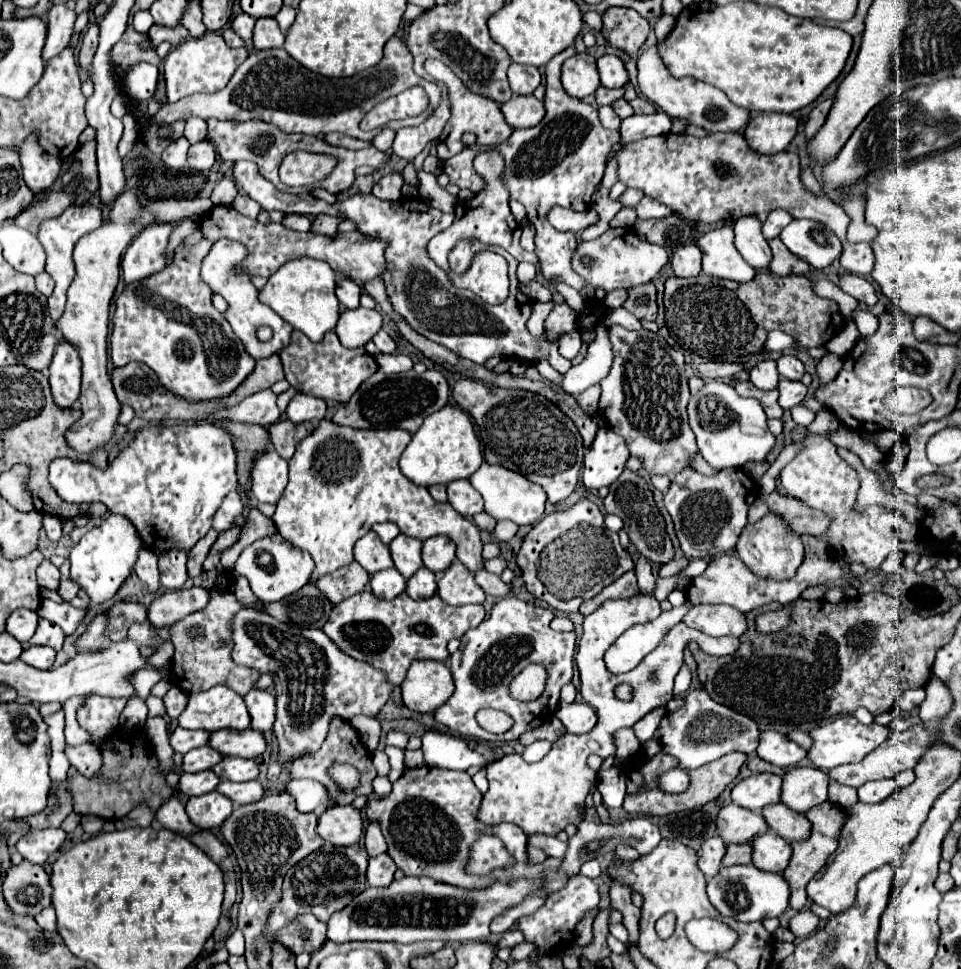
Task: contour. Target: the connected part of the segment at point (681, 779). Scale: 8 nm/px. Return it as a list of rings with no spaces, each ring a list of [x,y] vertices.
[[[704,687],[688,693],[680,709],[668,711],[662,717],[660,727],[652,737],[652,741],[662,747],[664,755],[672,755],[678,761],[676,767],[664,771],[658,777],[658,789],[666,793],[684,793],[684,789],[688,789],[690,785],[688,771],[704,763],[710,763],[714,759],[720,759],[722,755],[728,755],[732,751],[752,755],[758,747],[758,735],[760,735],[760,727],[754,719],[738,711],[732,711],[726,705],[716,703]]]

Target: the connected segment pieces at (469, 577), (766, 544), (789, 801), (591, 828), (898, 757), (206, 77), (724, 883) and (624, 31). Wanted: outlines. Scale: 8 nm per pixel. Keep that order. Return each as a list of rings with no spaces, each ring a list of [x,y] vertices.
[[[454,561],[444,575],[438,579],[438,595],[448,605],[466,605],[466,603],[484,603],[484,591],[474,581],[474,575]]]
[[[766,513],[760,521],[746,525],[740,539],[738,539],[738,555],[740,559],[758,575],[762,577],[772,577],[772,579],[786,579],[796,573],[796,567],[802,563],[804,557],[804,543],[802,537],[792,533],[780,517],[774,513]]]
[[[792,767],[784,775],[782,803],[798,813],[828,801],[828,775],[816,767]]]
[[[634,817],[634,819],[628,819],[628,821],[622,821],[622,823],[588,823],[588,821],[582,821],[578,825],[578,833],[568,839],[568,851],[564,855],[564,863],[562,863],[562,869],[568,873],[568,875],[576,875],[580,871],[580,865],[588,859],[596,859],[596,857],[604,857],[608,853],[614,853],[618,845],[630,845],[634,847],[640,855],[648,855],[652,853],[658,843],[662,841],[662,835],[660,835],[660,829],[646,817]]]
[[[922,723],[914,725],[912,729],[904,731],[904,733],[892,733],[882,745],[878,745],[874,751],[870,751],[862,761],[858,763],[848,763],[848,765],[840,765],[836,769],[830,771],[830,779],[840,783],[840,785],[848,785],[858,789],[862,783],[866,781],[874,781],[874,779],[886,779],[886,777],[896,777],[896,773],[904,771],[904,769],[912,769],[918,759],[924,755],[924,749],[928,747],[932,739],[928,737],[926,729]]]
[[[206,33],[202,39],[188,39],[168,53],[164,59],[166,95],[170,101],[178,101],[192,93],[214,93],[220,91],[238,69],[238,65],[248,57],[244,47],[230,49],[218,33]]]
[[[752,863],[744,867],[734,865],[734,867],[722,867],[720,873],[708,881],[708,897],[710,903],[720,911],[720,915],[752,923],[752,921],[762,921],[766,917],[780,917],[788,907],[790,885],[784,881],[782,875],[760,871]]]
[[[610,7],[602,19],[602,35],[606,37],[606,43],[630,57],[636,57],[650,31],[648,21],[642,19],[634,9],[626,7]]]

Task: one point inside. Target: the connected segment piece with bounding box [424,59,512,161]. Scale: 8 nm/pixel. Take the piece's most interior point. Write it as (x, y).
(471, 113)

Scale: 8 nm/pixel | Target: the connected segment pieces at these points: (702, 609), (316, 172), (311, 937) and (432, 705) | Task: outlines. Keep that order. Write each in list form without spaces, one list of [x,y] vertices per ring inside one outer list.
[[[694,605],[682,621],[712,637],[740,637],[746,631],[744,613],[728,605]]]
[[[296,151],[286,155],[280,165],[280,179],[288,187],[312,185],[324,179],[336,165],[336,159],[330,155],[316,155],[306,151]]]
[[[304,915],[290,927],[282,929],[274,937],[292,953],[314,953],[326,943],[326,923],[320,923],[314,915]]]
[[[414,661],[402,683],[402,701],[416,713],[434,713],[452,693],[452,673],[438,661]]]

